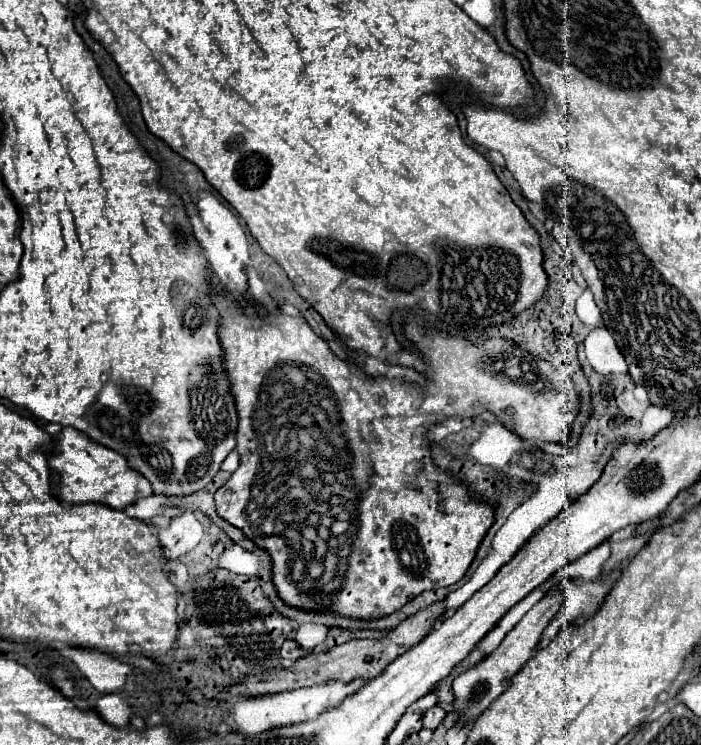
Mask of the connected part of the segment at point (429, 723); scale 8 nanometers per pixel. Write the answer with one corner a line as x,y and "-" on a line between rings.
433,706
433,708
429,708
427,712
425,712
425,716
423,716
423,728
437,728
441,722
443,722
443,718
447,716
447,712
441,708
441,706

